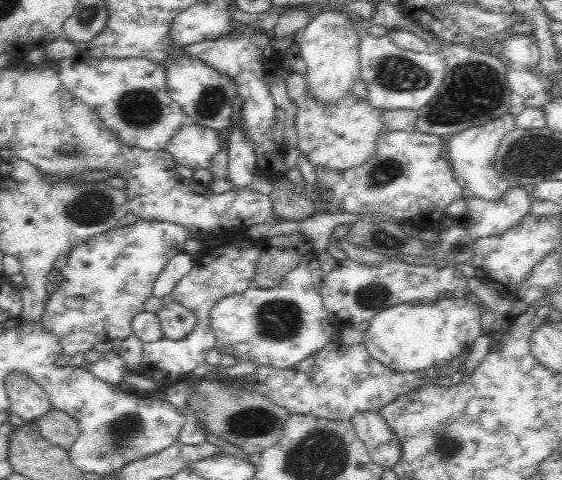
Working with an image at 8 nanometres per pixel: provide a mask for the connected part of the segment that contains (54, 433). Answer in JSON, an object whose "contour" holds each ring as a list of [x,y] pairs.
{"contour":[[[51,408],[40,415],[34,420],[34,425],[44,439],[66,450],[80,434],[78,423],[68,413],[58,409]]]}

